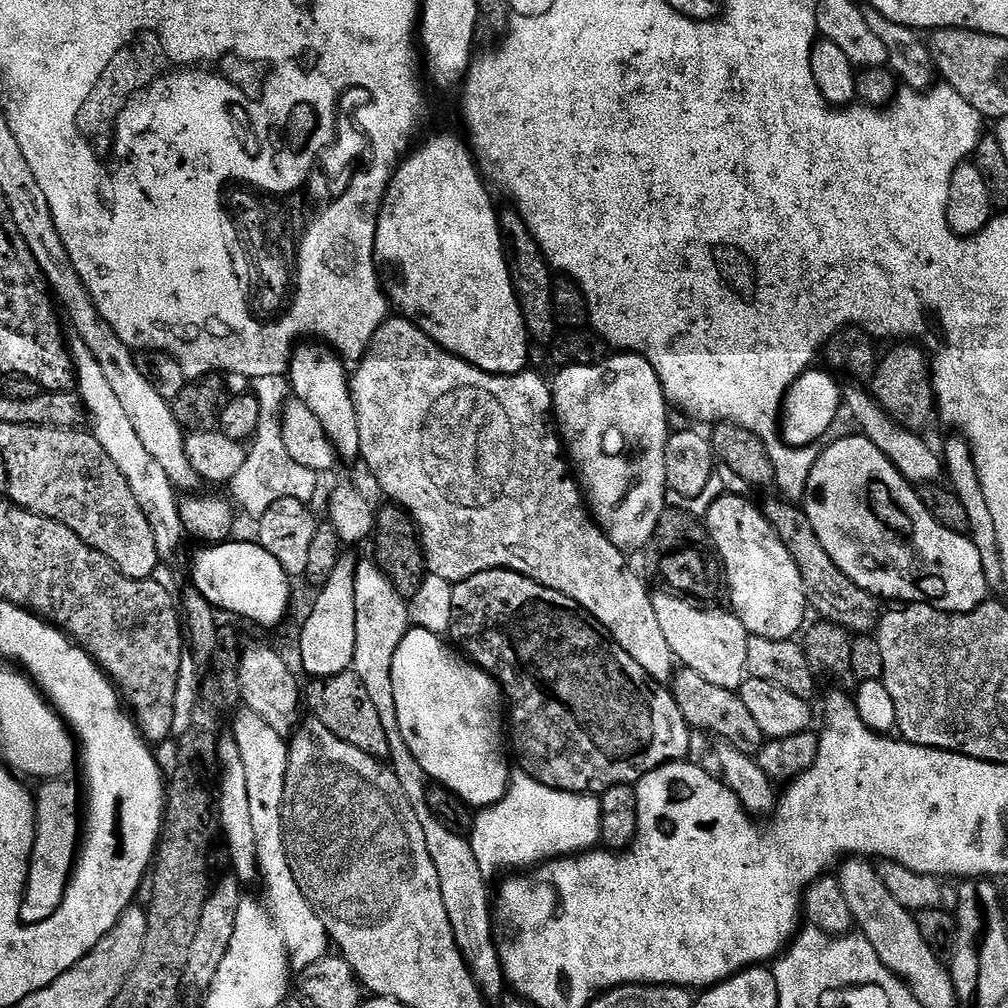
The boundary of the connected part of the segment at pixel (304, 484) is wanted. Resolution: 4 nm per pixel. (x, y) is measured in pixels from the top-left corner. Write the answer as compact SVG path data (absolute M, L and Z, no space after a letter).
M260 396L260 421L254 439L248 448L246 462L242 462L242 470L234 474L230 491L231 499L237 505L241 504L253 518L264 515L274 502L279 500L303 500L312 502L316 496L317 473L306 470L306 466L298 466L294 458L286 451L286 446L282 443L280 430L280 414L284 411L286 403L285 397L280 396Z

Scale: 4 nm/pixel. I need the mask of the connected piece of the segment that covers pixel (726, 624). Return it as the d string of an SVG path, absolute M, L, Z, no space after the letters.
M664 594L661 600L658 600L658 611L660 614L660 625L662 626L662 635L665 636L666 642L670 642L670 650L672 651L673 657L677 661L680 660L693 672L693 677L710 682L714 686L722 686L723 688L730 688L733 690L739 689L740 685L744 683L746 677L748 676L748 671L746 670L746 642L749 638L749 633L742 626L742 622L736 616L735 612L731 610L725 610L725 612L716 612L720 610L713 610L708 606L697 606L695 603L689 602L675 594Z

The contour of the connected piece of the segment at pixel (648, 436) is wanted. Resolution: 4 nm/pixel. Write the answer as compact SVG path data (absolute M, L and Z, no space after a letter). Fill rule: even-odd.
M612 355L598 364L560 368L557 376L550 380L552 411L571 471L579 483L591 515L608 541L621 552L629 554L646 546L651 540L655 527L658 526L659 516L666 509L664 499L670 496L666 470L663 468L670 435L670 405L664 396L658 374L654 374L654 368L646 362L644 356Z

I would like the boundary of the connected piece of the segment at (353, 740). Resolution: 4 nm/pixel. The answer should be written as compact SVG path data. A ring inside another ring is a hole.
M355 671L339 672L333 676L321 676L311 681L312 685L306 688L306 708L330 734L334 734L365 751L370 756L384 758L388 756L388 736L385 734L378 710L370 698L364 683L356 677Z

